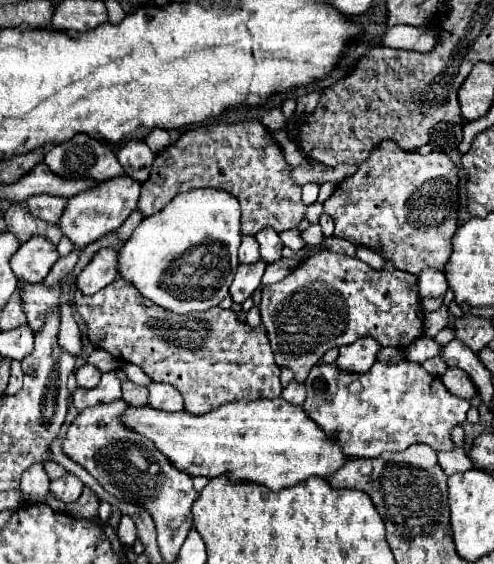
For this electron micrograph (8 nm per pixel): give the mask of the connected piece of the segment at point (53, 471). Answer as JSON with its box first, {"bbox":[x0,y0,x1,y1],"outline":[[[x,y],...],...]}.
{"bbox":[44,458,67,480],"outline":[[[49,458],[49,461],[44,463],[44,469],[51,480],[61,478],[61,476],[65,476],[65,474],[67,474],[67,470],[63,470],[63,466],[61,466],[61,464],[57,464],[57,462],[55,462],[55,460],[51,460],[51,458]]]}

